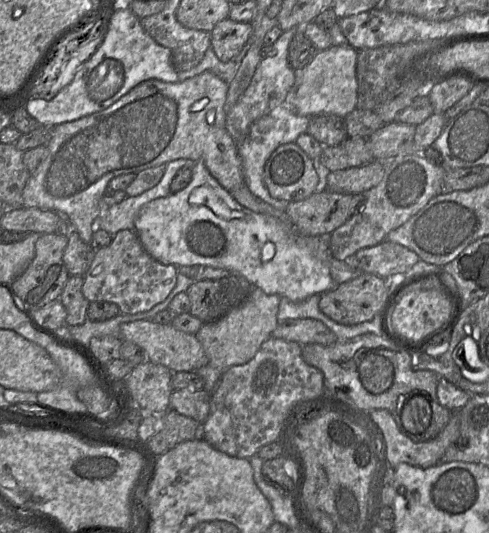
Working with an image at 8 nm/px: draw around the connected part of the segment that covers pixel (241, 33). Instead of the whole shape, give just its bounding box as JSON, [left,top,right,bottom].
[210,19,252,62]

